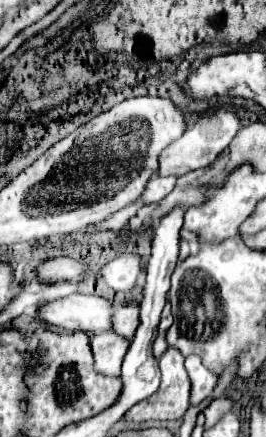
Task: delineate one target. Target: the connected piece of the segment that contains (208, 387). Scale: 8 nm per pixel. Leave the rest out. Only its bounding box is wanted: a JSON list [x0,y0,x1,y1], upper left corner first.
[185,355,217,405]

